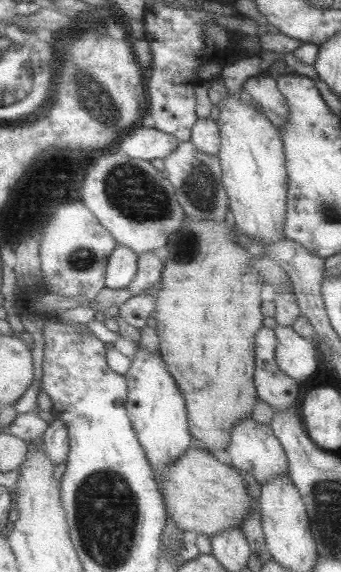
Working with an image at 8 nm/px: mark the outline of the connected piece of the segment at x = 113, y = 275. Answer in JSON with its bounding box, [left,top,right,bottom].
[107,244,140,289]

